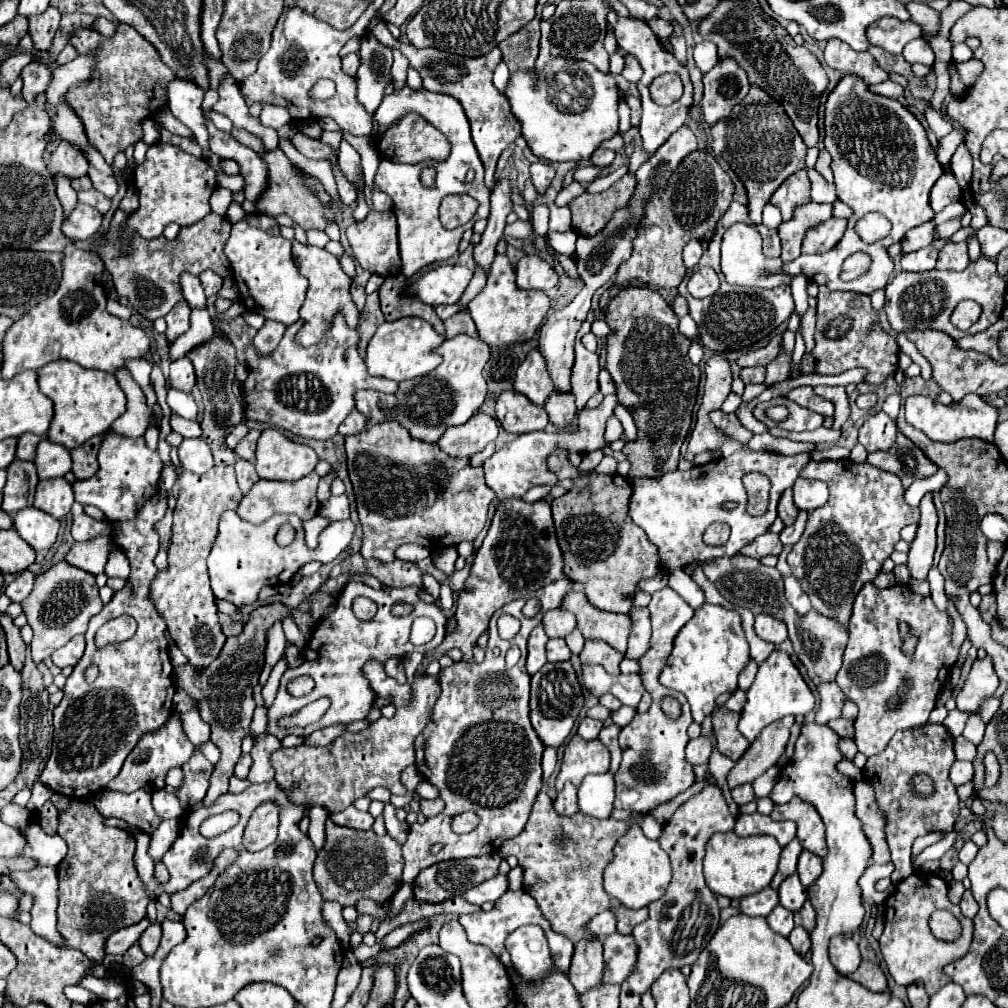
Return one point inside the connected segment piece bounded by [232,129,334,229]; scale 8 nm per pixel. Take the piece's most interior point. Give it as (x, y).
(287, 195)

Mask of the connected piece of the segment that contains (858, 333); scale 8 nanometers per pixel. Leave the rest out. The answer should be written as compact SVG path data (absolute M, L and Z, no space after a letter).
M819 286L818 319L816 319L816 347L810 355L802 359L802 373L818 375L840 375L848 369L864 368L870 373L866 377L869 384L880 384L898 369L898 343L880 325L868 335L872 323L876 323L876 313L872 311L870 297L860 293L832 291Z

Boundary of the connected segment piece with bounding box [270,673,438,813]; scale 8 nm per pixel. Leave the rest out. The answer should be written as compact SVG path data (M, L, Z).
M424 673L412 683L412 699L408 705L398 707L392 719L378 719L368 729L352 735L342 733L332 745L326 747L290 747L278 749L270 757L270 765L276 771L276 781L284 787L288 797L298 805L322 805L330 813L338 813L352 805L354 799L364 797L370 789L382 785L394 795L406 795L400 783L400 771L414 765L414 737L426 727L430 709L438 699L438 681Z

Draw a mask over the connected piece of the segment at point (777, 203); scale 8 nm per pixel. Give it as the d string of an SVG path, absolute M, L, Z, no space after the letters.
M798 171L790 175L790 181L782 183L782 187L774 191L770 203L782 211L784 221L790 221L796 207L810 203L810 181L806 177L806 171Z

